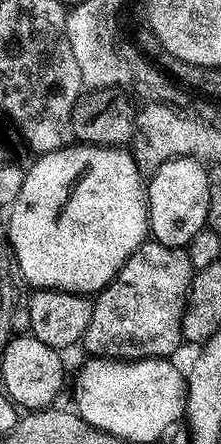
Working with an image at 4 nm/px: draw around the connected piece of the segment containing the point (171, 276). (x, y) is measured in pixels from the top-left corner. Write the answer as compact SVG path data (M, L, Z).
M145 241L127 258L126 265L119 270L114 281L94 296L89 329L85 329L81 347L88 351L88 356L120 361L174 356L179 343L184 342L183 314L187 308L192 274L193 268L184 248L166 247L154 241Z

